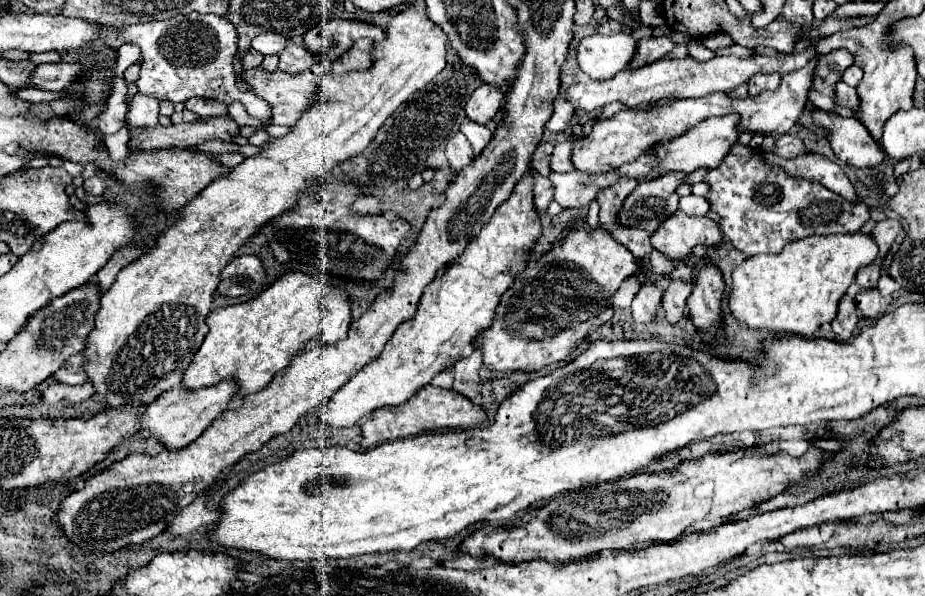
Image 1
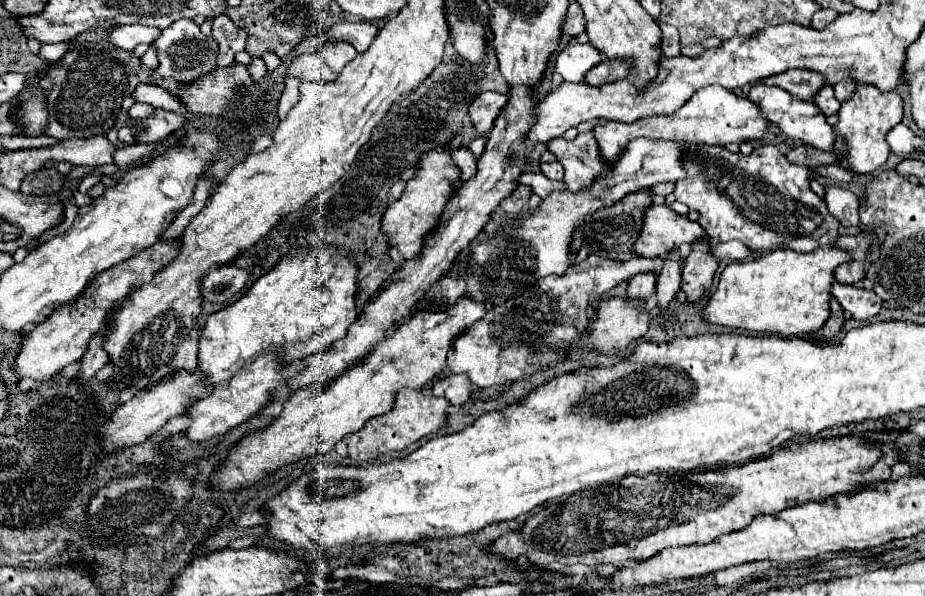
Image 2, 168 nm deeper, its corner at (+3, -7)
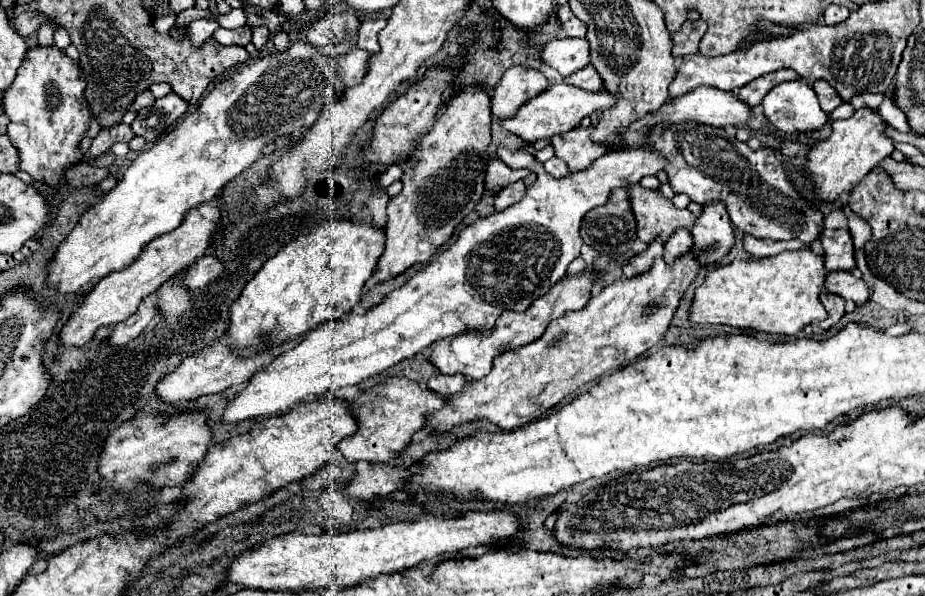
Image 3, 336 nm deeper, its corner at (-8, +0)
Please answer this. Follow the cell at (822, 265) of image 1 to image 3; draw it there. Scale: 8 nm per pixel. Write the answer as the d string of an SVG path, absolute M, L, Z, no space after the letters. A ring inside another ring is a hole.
M812 248L760 260L734 260L708 272L694 294L690 320L694 326L730 324L758 332L796 336L804 326L826 320L826 308L820 302L826 274L824 254L816 254Z

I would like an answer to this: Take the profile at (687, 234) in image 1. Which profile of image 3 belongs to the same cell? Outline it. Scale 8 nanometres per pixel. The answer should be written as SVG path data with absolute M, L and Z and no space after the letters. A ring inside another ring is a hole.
M640 184L630 186L628 190L632 210L638 220L638 238L644 244L650 244L656 238L666 242L678 228L692 230L696 224L696 216L688 208L676 208L662 192L646 190Z

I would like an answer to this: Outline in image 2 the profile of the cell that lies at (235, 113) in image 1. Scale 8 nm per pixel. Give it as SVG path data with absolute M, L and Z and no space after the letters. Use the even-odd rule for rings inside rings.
M287 75L284 78L285 89L276 107L276 120L281 121L286 116L289 110L299 101L300 80L292 75Z

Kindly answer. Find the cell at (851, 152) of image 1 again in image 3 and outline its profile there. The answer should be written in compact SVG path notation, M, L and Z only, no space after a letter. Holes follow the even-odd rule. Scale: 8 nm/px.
M804 80L782 82L774 86L762 100L764 116L782 132L814 132L820 130L830 116L820 108L814 88Z

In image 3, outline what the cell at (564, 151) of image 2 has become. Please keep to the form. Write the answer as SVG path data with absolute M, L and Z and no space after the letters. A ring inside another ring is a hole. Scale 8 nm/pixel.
M572 128L570 132L552 136L552 148L560 160L564 160L570 172L586 170L596 158L604 156L610 148L604 144L592 144L590 140L592 128Z

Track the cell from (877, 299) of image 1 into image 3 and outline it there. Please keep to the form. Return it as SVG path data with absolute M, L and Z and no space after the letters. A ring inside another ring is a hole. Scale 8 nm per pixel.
M830 272L826 276L824 288L832 294L838 294L846 300L856 302L858 306L862 306L870 300L870 286L854 272Z

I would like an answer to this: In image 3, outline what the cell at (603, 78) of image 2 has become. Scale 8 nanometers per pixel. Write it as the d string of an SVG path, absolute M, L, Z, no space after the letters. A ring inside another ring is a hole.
M588 64L586 68L582 68L582 70L574 72L572 76L564 78L564 82L574 84L574 86L580 86L584 90L592 90L592 92L602 90L602 78L598 76L598 70L592 64Z

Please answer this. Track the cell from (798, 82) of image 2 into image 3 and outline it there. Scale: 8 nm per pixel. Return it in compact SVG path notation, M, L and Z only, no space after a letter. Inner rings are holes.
M788 68L788 70L778 70L778 72L770 72L770 74L766 74L766 76L760 76L758 80L752 80L750 84L742 86L738 96L742 96L742 100L744 100L746 104L750 104L750 106L758 106L758 104L762 102L762 98L764 98L776 84L786 82L786 80L800 80L800 76L798 76L792 68Z

